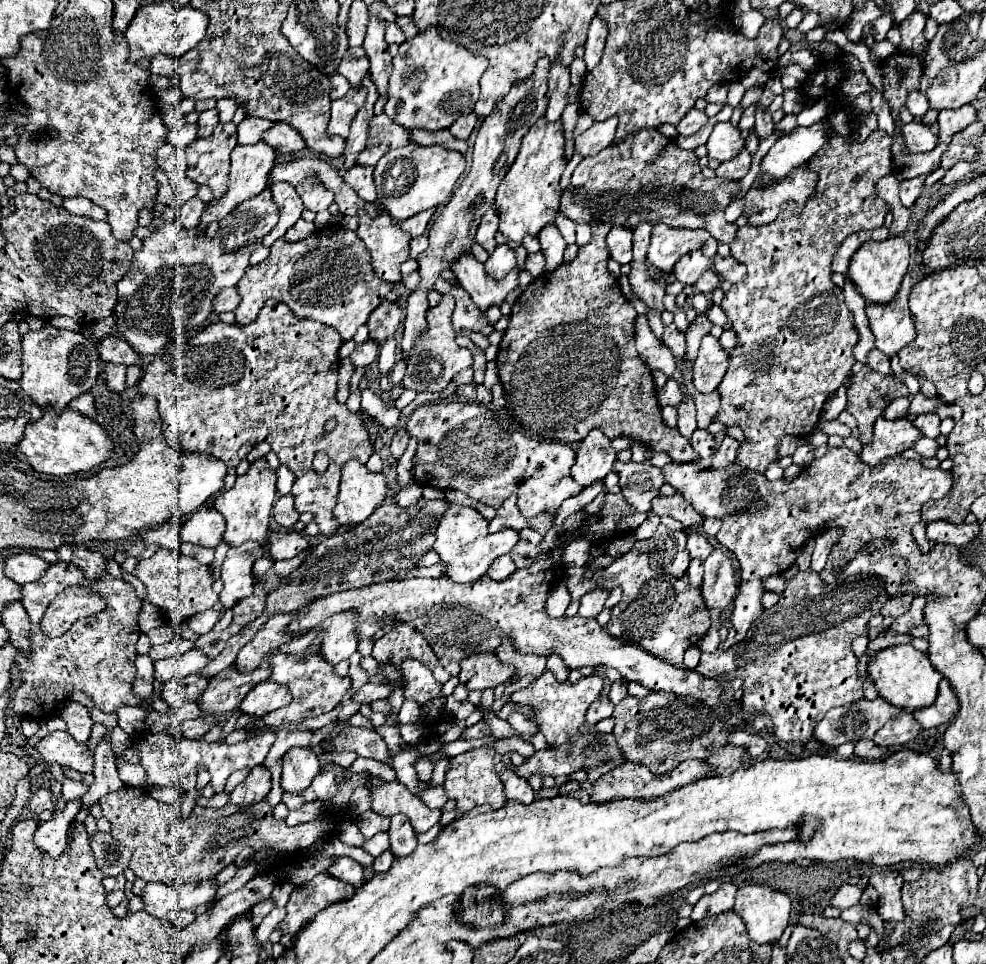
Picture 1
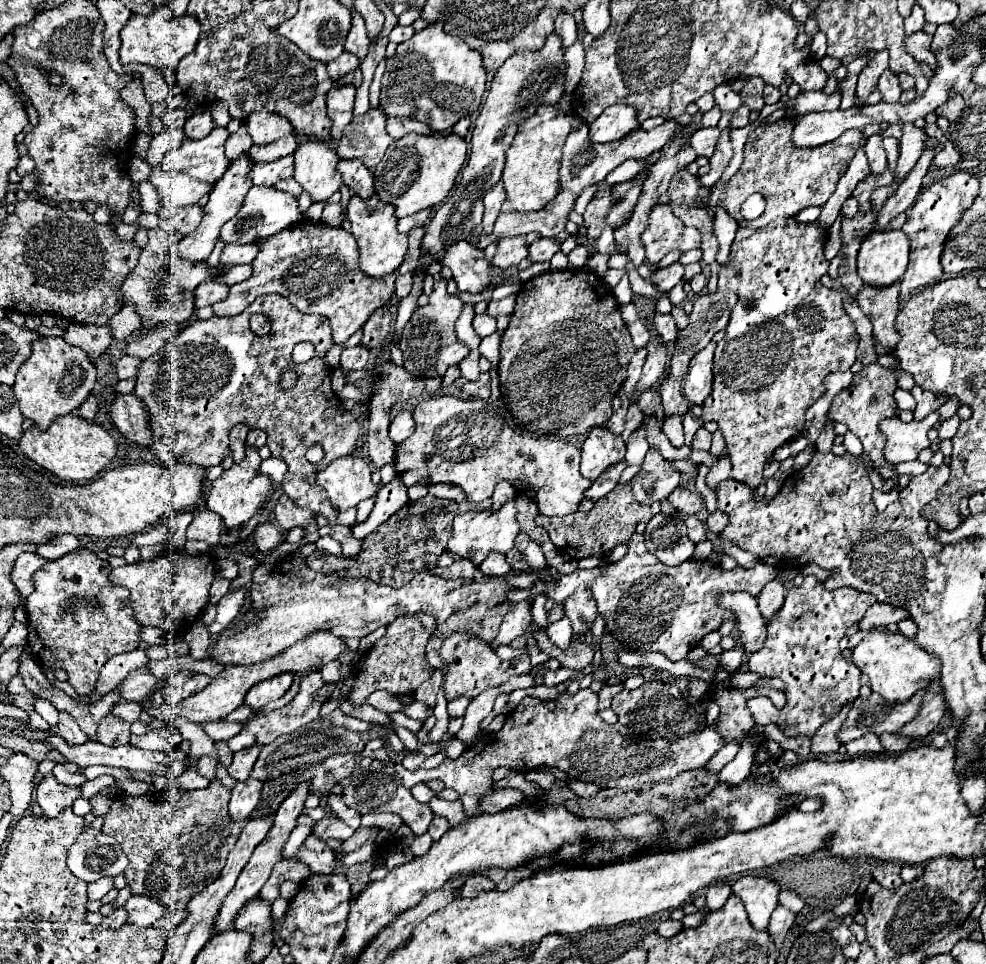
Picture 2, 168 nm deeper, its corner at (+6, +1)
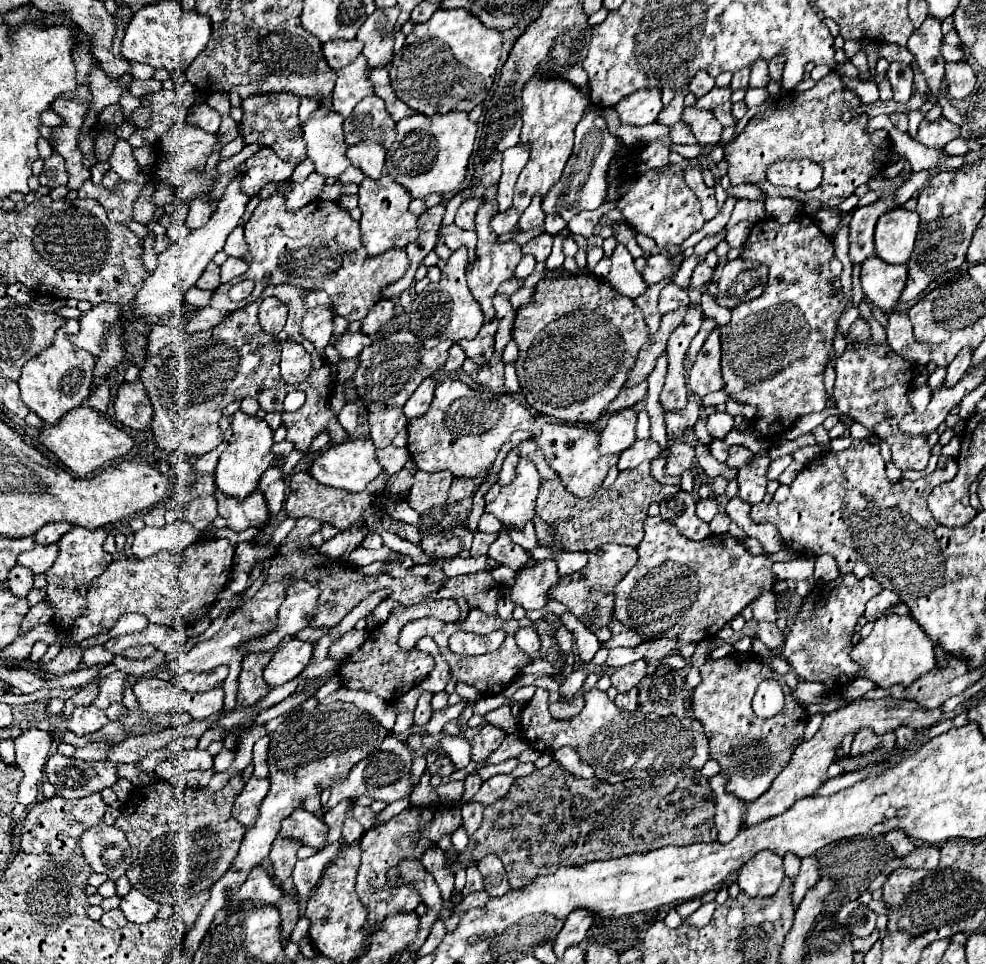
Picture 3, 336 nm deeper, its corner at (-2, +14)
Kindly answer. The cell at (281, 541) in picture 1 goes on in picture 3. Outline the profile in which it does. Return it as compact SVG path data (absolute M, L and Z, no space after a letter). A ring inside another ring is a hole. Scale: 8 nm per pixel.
M216 490L214 496L220 506L218 514L228 522L228 528L240 532L250 526L262 528L264 524L268 524L270 514L268 514L266 500L260 490L256 490L256 494L252 494L252 498L244 498L244 502L236 502L234 498L220 494L220 490Z

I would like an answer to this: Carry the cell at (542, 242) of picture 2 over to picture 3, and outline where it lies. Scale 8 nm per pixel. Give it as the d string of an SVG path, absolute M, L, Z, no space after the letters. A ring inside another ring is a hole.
M542 234L522 246L522 254L532 254L536 258L536 262L546 262L546 258L550 256L550 250L552 250L550 234Z

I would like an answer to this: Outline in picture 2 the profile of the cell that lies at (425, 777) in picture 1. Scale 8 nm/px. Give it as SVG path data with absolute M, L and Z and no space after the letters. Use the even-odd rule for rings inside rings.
M412 751L412 753L408 753L408 755L402 759L402 765L404 765L404 769L408 769L408 771L416 771L416 769L422 767L424 761L426 761L426 755L422 755L422 753L418 753L418 751Z

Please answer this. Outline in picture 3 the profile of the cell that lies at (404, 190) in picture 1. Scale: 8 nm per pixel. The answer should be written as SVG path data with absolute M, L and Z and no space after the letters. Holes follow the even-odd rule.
M448 112L438 116L424 116L414 114L396 124L396 140L386 152L386 172L400 184L404 190L412 194L412 198L426 198L430 194L448 194L462 188L468 172L468 160L472 156L474 138L476 138L476 124L468 120L466 112Z

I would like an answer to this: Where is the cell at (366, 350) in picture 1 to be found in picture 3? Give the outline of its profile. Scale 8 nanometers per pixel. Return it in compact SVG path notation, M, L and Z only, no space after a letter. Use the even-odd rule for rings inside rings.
M342 332L334 336L334 348L338 350L342 360L348 358L358 358L358 354L362 352L364 346L368 346L368 342L372 342L366 334L362 332Z

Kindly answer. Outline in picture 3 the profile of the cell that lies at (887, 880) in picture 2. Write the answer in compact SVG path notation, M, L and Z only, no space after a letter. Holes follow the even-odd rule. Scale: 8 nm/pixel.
M890 830L886 834L886 842L892 844L892 848L896 850L898 858L904 858L904 856L908 856L914 850L914 844L908 838L908 834L904 834L904 830Z

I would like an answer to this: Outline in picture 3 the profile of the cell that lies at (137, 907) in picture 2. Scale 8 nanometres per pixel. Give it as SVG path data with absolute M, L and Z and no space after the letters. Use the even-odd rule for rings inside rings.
M134 888L122 898L120 904L122 904L120 908L122 908L122 914L126 916L126 920L134 922L134 924L146 924L146 922L154 920L156 912L160 908L158 902L154 902L152 898L146 898L142 892L138 892Z

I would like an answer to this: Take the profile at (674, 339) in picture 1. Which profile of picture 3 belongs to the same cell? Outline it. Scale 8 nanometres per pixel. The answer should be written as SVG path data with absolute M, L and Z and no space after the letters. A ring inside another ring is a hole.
M668 282L666 288L660 292L658 308L662 314L678 310L680 306L686 306L686 304L688 304L688 292L684 288L680 288L676 282Z

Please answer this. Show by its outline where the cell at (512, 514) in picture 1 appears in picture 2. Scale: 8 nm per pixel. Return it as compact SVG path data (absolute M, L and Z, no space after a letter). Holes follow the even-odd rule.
M500 481L492 495L492 511L498 511L512 497L516 497L516 489L508 481Z

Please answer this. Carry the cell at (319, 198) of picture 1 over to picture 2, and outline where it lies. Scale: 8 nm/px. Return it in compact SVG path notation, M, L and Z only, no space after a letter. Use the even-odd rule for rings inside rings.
M304 141L294 151L294 179L314 203L326 203L340 189L342 179L336 171L338 155L322 141Z

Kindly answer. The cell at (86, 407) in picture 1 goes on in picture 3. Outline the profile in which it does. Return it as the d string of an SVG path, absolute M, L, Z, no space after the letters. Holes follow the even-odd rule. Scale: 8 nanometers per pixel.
M100 384L98 390L92 392L92 394L88 396L88 400L86 400L86 404L92 406L94 410L98 410L100 414L106 412L108 402L110 402L110 388L108 388L108 384Z

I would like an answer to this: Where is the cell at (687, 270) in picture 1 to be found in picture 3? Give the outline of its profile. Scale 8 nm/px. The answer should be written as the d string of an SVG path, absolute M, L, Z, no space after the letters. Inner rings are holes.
M656 254L656 256L650 256L644 270L642 270L642 278L646 284L656 284L664 278L670 278L674 274L674 264L672 264L672 258L668 258L666 254Z

